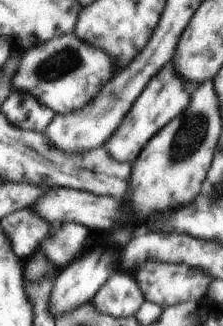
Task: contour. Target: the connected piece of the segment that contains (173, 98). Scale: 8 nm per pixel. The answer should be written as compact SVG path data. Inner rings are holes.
M173 63L166 65L162 69L162 73L158 73L158 77L154 81L150 81L150 89L146 89L146 93L142 93L142 97L138 99L138 105L134 105L134 109L130 111L130 117L126 117L126 121L120 125L120 129L112 137L112 141L108 145L110 155L118 161L134 163L138 159L140 151L148 145L148 141L185 111L190 96L200 84L186 81L179 76Z

